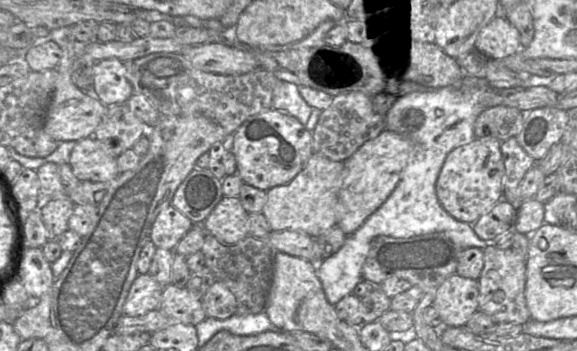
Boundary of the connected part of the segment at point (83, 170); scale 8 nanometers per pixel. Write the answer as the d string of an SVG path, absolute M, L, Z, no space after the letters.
M93 137L76 141L68 164L78 180L107 182L119 174L115 157Z

